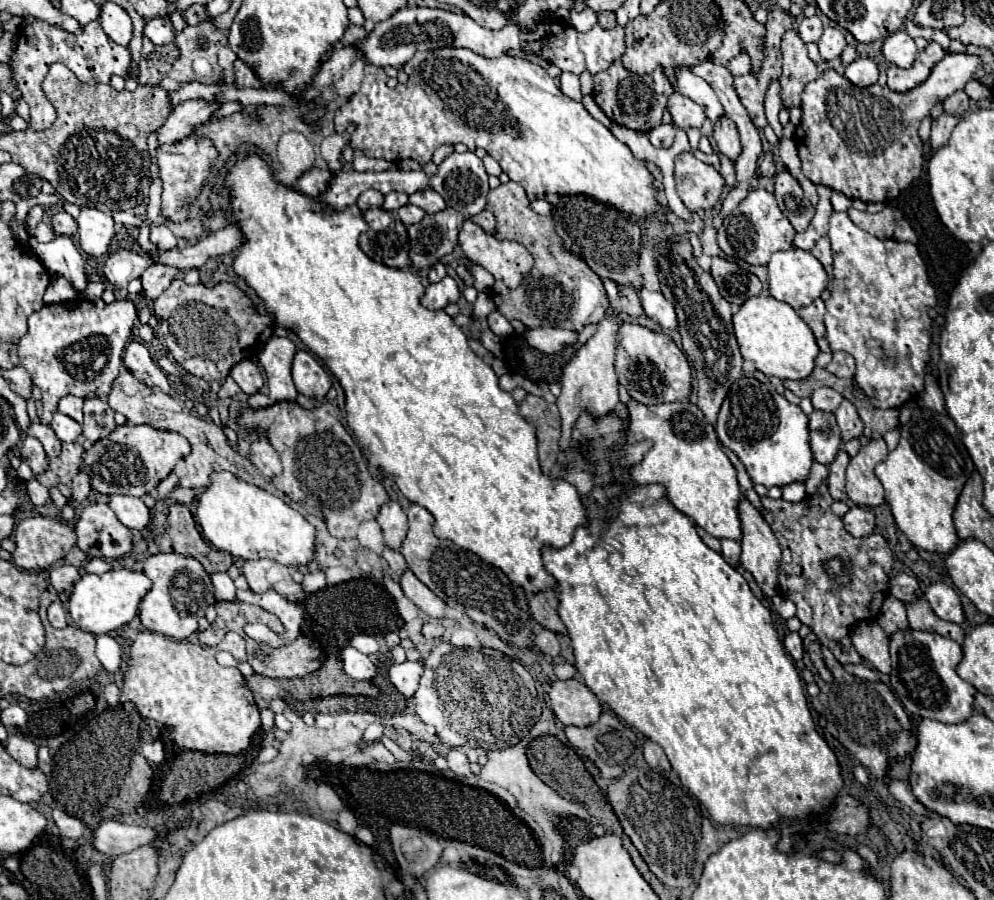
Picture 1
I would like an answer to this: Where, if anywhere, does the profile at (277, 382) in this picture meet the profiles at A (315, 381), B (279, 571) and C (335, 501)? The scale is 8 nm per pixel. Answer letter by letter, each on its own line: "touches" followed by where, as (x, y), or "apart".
A: touches (291, 374)
B: apart
C: touches (285, 400)

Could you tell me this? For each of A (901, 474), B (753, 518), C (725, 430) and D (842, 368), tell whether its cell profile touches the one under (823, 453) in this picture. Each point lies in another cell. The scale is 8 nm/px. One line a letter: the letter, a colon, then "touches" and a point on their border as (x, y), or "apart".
A: apart
B: apart
C: touches (809, 438)
D: apart

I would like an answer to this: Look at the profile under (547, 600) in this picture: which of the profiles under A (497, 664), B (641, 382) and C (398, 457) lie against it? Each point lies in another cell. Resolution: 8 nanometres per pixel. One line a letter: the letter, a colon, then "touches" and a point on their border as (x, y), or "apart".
A: apart
B: apart
C: touches (540, 590)

